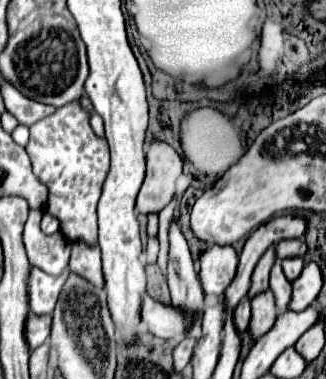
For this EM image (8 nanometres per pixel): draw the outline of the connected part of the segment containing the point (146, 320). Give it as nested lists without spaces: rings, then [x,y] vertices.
[[[148,294],[142,296],[142,312],[140,312],[140,322],[146,326],[146,330],[152,334],[152,336],[158,336],[158,338],[184,338],[186,336],[186,326],[192,326],[192,324],[186,324],[190,322],[186,314],[182,314],[182,310],[174,308],[174,306],[164,306],[160,304],[158,300],[150,298]]]

